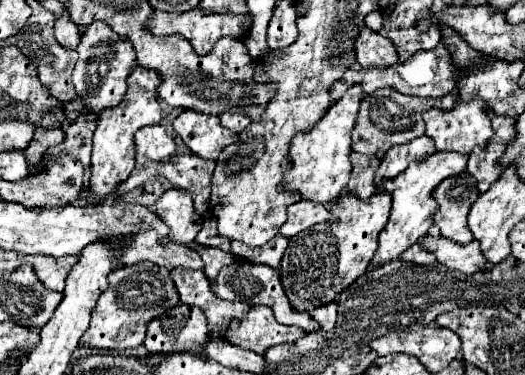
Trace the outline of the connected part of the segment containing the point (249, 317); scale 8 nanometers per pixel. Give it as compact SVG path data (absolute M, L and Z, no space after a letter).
M252 306L242 320L232 320L226 330L226 340L238 348L264 354L264 350L302 338L306 332L298 326L284 326L276 322L268 306Z

